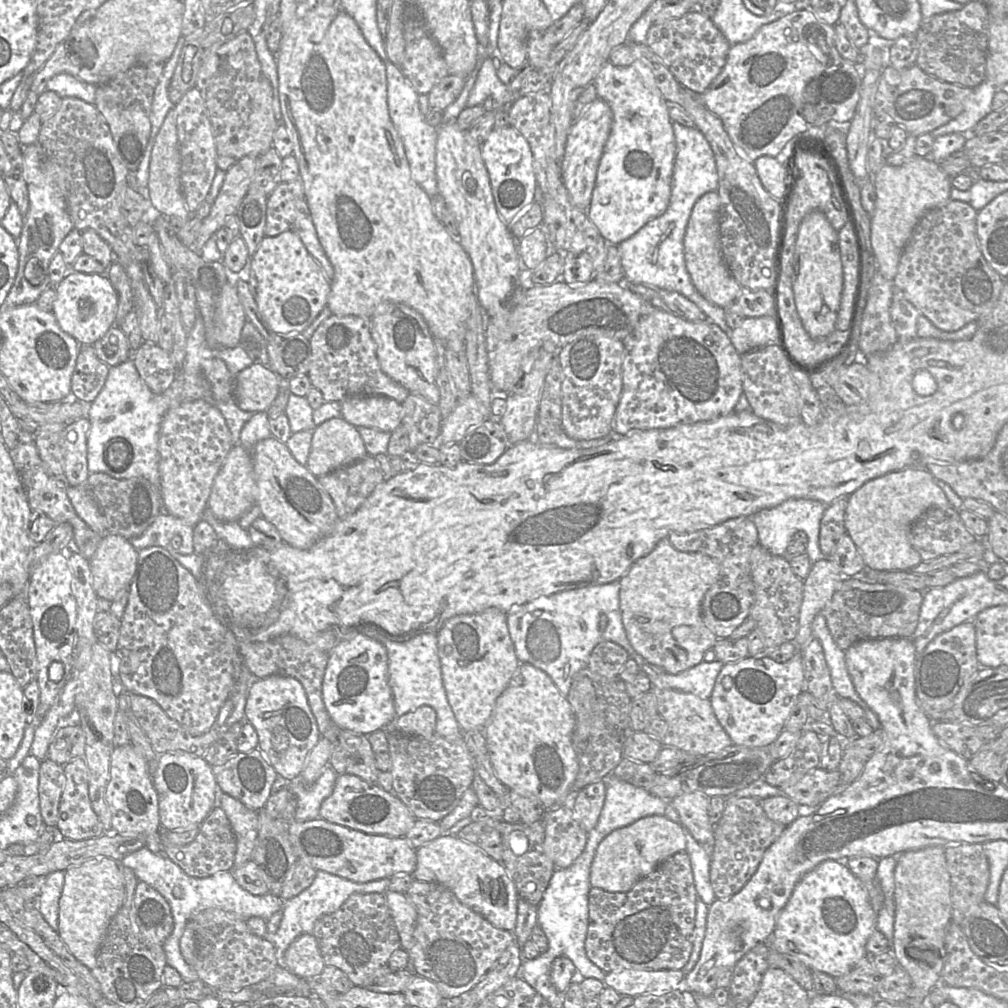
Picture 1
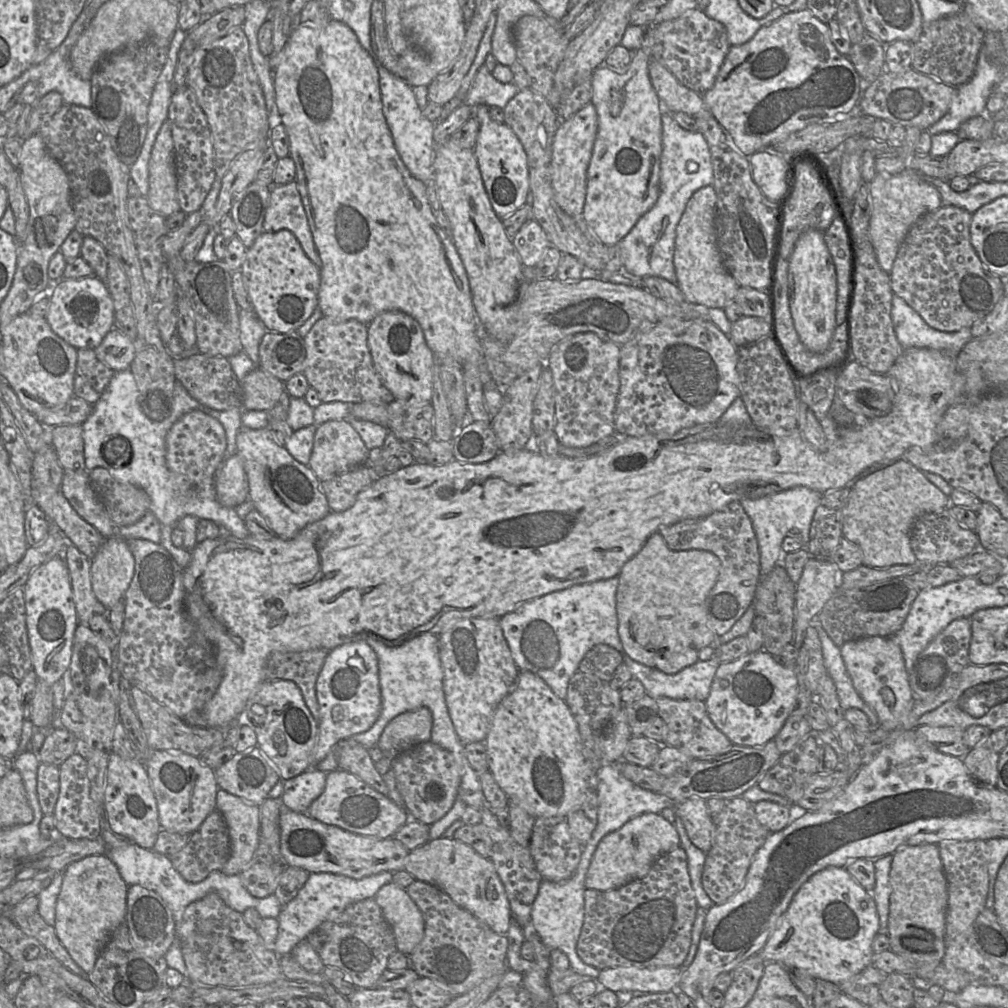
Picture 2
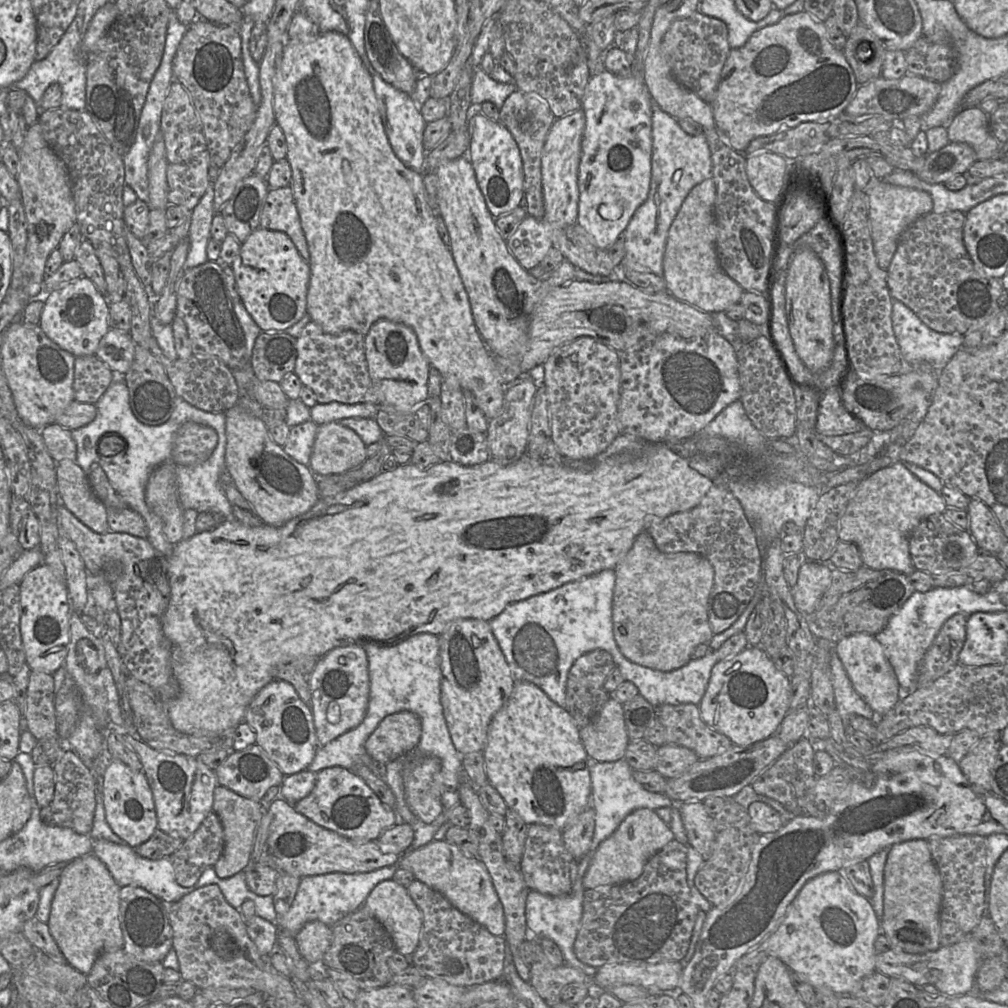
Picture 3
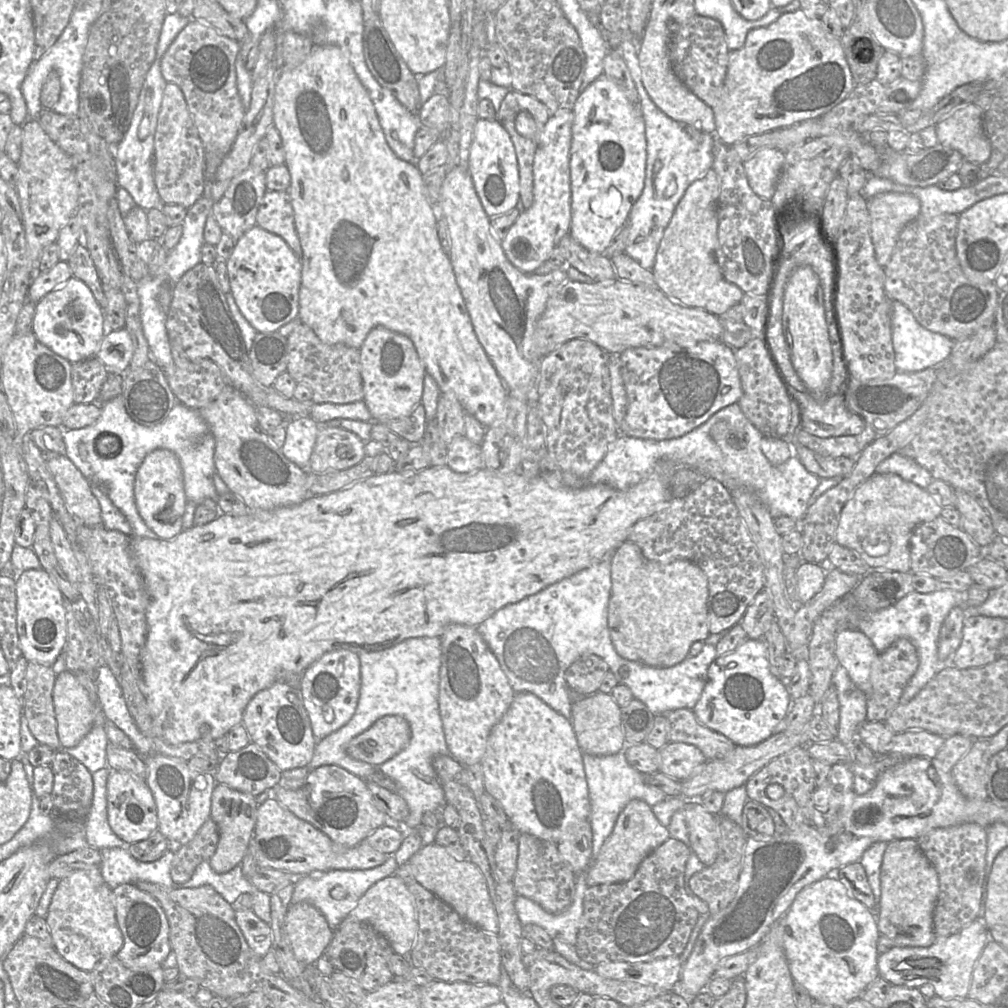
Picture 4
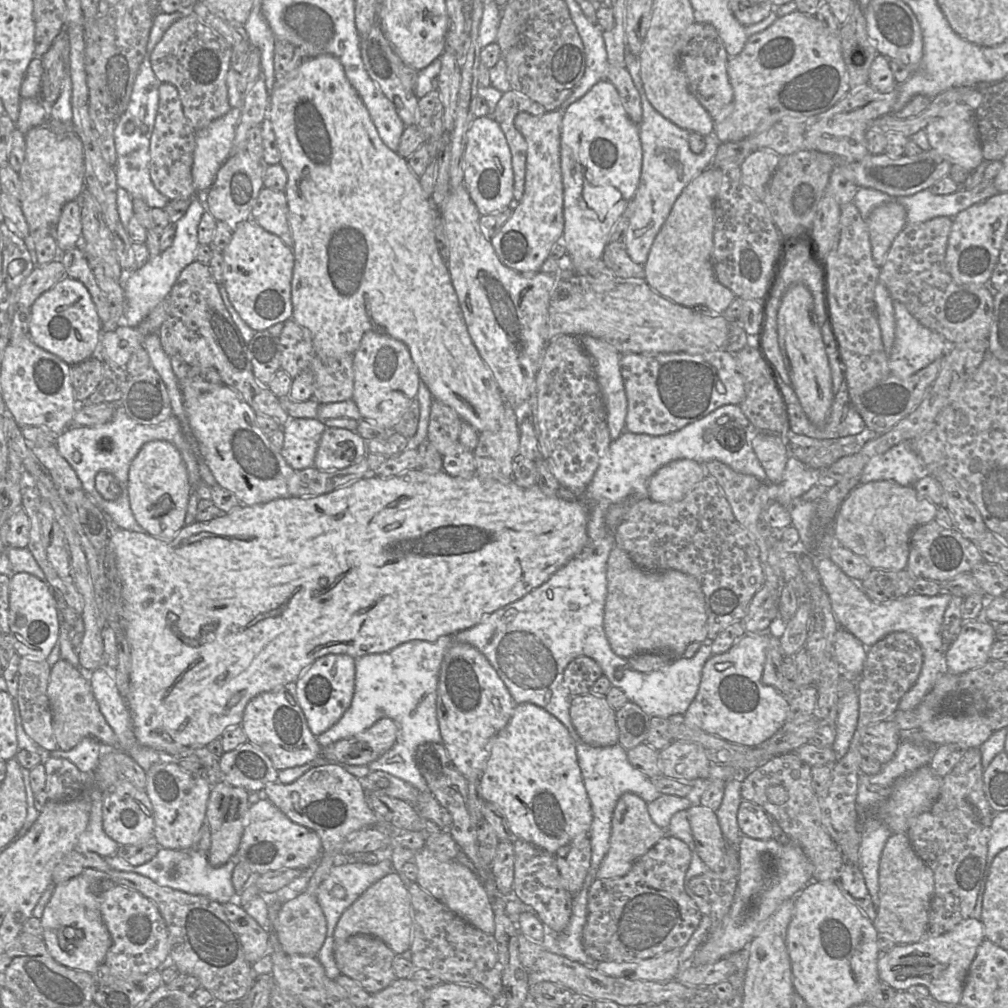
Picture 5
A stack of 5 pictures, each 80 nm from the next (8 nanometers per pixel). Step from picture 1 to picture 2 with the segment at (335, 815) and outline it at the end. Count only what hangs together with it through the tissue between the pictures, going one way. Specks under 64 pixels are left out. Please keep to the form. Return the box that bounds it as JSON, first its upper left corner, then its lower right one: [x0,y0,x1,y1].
[307,769,411,838]

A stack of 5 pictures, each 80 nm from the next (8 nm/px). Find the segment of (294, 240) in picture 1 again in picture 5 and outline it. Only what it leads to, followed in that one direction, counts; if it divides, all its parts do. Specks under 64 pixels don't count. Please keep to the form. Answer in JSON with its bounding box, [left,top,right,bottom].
[222,219,294,331]

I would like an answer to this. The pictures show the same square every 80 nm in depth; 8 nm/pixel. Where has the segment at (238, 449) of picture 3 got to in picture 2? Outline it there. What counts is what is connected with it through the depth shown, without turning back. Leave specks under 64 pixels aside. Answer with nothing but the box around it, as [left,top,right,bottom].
[236,426,330,540]

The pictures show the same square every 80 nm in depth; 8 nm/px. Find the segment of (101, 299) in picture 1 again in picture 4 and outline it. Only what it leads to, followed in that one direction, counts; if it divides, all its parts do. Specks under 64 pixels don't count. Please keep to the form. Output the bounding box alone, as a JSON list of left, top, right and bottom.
[33,277,104,364]

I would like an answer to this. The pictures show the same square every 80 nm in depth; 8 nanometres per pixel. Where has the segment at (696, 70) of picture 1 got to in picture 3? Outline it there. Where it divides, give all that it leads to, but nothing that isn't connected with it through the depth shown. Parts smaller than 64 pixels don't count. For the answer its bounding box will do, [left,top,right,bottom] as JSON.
[661,11,730,104]

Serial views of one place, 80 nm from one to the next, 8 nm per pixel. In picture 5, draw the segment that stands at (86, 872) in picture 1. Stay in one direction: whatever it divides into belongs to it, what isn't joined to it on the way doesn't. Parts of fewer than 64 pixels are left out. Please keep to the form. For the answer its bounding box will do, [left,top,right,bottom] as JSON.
[41,875,111,973]

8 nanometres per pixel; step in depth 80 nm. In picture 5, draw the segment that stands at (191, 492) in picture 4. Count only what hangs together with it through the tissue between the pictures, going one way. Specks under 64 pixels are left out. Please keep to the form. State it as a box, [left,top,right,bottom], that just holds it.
[56,402,202,532]

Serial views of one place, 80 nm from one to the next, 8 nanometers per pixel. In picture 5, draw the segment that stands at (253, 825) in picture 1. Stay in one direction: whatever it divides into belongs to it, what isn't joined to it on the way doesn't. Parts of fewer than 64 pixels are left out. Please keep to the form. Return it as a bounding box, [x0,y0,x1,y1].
[206,781,249,867]

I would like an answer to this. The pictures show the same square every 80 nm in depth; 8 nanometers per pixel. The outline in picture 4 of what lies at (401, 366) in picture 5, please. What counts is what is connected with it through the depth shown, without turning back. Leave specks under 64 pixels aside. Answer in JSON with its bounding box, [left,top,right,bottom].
[359,326,426,421]

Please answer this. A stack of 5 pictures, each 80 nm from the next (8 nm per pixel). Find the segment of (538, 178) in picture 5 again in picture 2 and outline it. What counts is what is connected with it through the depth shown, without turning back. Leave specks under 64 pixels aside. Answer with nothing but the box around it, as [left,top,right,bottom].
[512,104,598,267]

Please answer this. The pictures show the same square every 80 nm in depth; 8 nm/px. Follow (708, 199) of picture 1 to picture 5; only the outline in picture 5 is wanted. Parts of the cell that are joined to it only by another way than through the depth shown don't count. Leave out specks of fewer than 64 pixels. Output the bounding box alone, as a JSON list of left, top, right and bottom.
[643,166,736,315]

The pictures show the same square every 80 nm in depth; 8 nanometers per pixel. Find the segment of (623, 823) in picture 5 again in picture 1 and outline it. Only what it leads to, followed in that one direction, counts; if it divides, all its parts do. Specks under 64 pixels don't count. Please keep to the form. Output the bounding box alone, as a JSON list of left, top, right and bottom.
[590,815,686,892]

